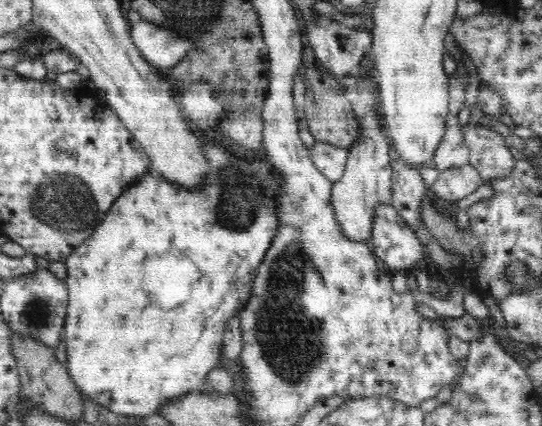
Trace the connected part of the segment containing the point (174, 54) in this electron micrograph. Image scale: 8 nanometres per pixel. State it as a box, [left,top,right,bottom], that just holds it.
[129,19,192,67]

